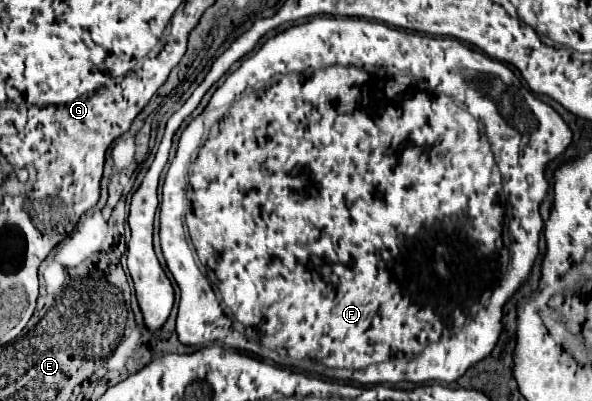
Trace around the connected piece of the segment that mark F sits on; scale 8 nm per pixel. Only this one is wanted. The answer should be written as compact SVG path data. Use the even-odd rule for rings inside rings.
M313 17L313 19L311 19L311 21L305 21L305 23L301 23L301 25L293 25L293 27L289 27L289 29L283 29L283 31L279 31L279 33L277 33L277 35L275 35L275 37L271 37L271 39L267 39L267 41L265 41L265 43L263 43L263 45L261 45L261 49L259 49L259 51L257 51L257 53L253 53L253 55L251 55L251 57L247 57L247 59L245 59L245 61L243 61L243 63L241 63L241 67L239 67L239 69L235 69L235 71L233 71L233 73L229 73L229 75L227 75L227 79L225 79L225 83L223 83L223 85L221 85L221 87L217 87L217 89L215 89L215 93L213 93L213 97L211 97L211 99L209 99L209 103L207 103L207 107L205 107L205 111L203 111L203 113L201 113L201 115L197 115L197 117L195 117L195 119L193 119L193 121L191 121L191 123L189 123L189 125L187 125L187 127L185 127L185 129L183 129L183 133L181 133L181 139L179 139L179 151L177 151L177 153L175 153L175 159L173 159L173 161L171 161L171 167L169 167L169 171L167 171L167 177L165 177L165 183L163 183L163 201L161 201L161 205L160 205L160 231L159 231L159 237L160 237L160 243L161 243L161 249L163 249L163 257L165 257L165 263L167 263L167 267L169 267L169 271L171 271L171 275L173 275L173 277L175 277L175 281L177 281L177 285L179 285L179 289L181 289L181 301L179 301L179 315L177 315L177 335L179 335L179 341L181 341L181 343L183 343L183 345L209 345L209 343L221 343L221 345L225 345L225 347L229 347L229 349L239 349L239 351L249 351L249 353L253 353L253 355L257 355L257 357L263 357L263 359L275 359L275 363L281 363L281 365L287 365L287 357L289 357L289 359L293 359L293 361L313 361L313 363L321 363L321 365L323 365L323 367L327 367L327 369L351 369L351 371L363 371L363 369L369 369L369 367L371 367L371 366L372 366L372 373L375 373L375 369L373 369L373 367L375 367L375 365L381 365L381 377L379 377L379 379L369 379L369 383L375 383L375 384L376 384L376 383L403 383L403 381L409 381L409 383L415 383L415 385L421 385L421 383L427 383L427 381L443 381L443 383L453 383L453 381L457 381L457 379L459 379L459 377L463 377L463 375L465 375L465 371L467 371L467 369L469 369L469 367L473 367L473 365L475 365L475 363L479 363L479 361L481 361L481 359L483 359L483 357L489 357L489 355L491 355L491 349L493 349L493 347L495 347L495 345L497 345L497 341L499 341L499 337L501 337L501 333L503 333L503 307L505 307L505 303L507 303L507 301L509 301L509 299L511 299L511 297L513 297L513 295L515 295L515 293L517 293L517 291L519 291L519 289L521 289L521 285L523 285L523 283L527 283L527 279L529 279L529 275L531 275L531 269L533 269L533 265L535 265L535 261L537 261L537 255L539 255L539 253L535 253L535 251L539 251L539 237L541 237L541 232L542 232L542 231L543 231L543 229L535 229L535 221L539 221L539 217L535 217L535 201L531 201L531 171L533 171L533 165L534 165L534 164L536 164L536 163L537 163L537 165L538 165L538 166L539 166L539 169L547 169L547 164L546 164L546 165L545 165L545 163L544 163L544 162L545 162L545 161L544 161L544 160L549 160L549 161L551 161L551 160L552 160L552 161L553 161L553 160L554 160L554 159L556 159L556 158L557 158L557 157L558 157L558 156L560 156L560 155L563 155L563 151L567 151L567 147L569 147L569 145L571 145L571 141L573 141L573 133L571 133L571 129L569 129L569 127L567 127L567 125L565 125L565 121L563 121L563 119L561 119L561 115L559 115L559 113L557 113L557 111L555 111L555 109L553 109L553 107L549 107L549 105L547 105L547 103L543 103L543 101L541 101L541 99L537 99L537 97L535 97L535 95L533 95L533 93L531 93L531 91L529 91L529 89L527 89L527 87L525 87L525 85L523 85L523 83L521 83L521 81L519 81L519 79L507 79L507 75L515 75L515 73L513 73L513 71L511 71L511 69L509 69L509 67L507 67L507 65L503 65L503 63L499 63L499 61L495 61L495 59L489 59L489 57L487 57L487 55L483 55L483 53L479 53L479 51L473 51L473 49L469 49L469 47L467 47L467 45L463 45L463 42L462 42L462 41L459 41L459 40L458 40L458 39L455 39L455 38L452 38L452 37L431 37L431 35L419 35L419 33L407 33L407 31L404 31L404 30L402 30L402 29L399 29L399 28L396 28L396 27L393 27L393 26L391 26L391 25L387 25L387 23L383 23L383 22L379 22L379 21L367 21L367 19L341 19L341 17ZM416 78L419 78L419 79L422 79L422 80L423 80L423 81L426 81L426 82L427 82L427 85L429 85L429 87L431 87L431 89L437 89L437 91L441 91L441 93L431 93L431 89L423 89L423 87L421 87L421 83L417 83L417 81L415 81L415 80L416 80ZM508 197L509 197L509 201L511 201L511 207L513 207L513 209L514 209L514 210L512 210L512 211L513 211L513 213L515 213L515 221L511 221L511 223L508 223L508 234L509 234L509 236L510 236L510 238L511 238L511 251L509 251L509 247L507 247L507 243L505 243L505 209L501 209L501 207L503 207L503 203L505 203L505 198L508 198ZM213 285L217 285L217 287L219 287L219 291L221 291L221 299L223 299L223 303L225 303L225 307L227 307L227 309L229 309L229 311L225 311L225 309L223 309L223 307L221 307L221 303L219 303L219 299L217 299L217 295L215 295L215 291L213 291ZM233 317L235 317L235 319L237 319L237 321L239 321L239 323L241 323L241 327L235 327L235 325L233 325Z

